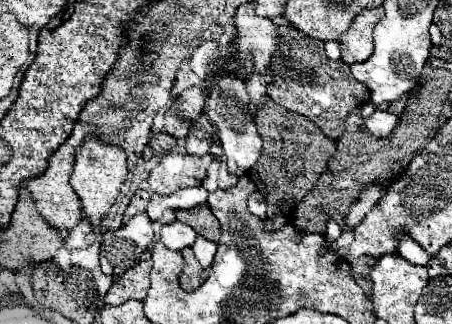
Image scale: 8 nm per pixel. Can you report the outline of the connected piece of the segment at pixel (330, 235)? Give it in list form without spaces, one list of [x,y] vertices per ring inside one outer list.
[[[329,221],[329,223],[327,223],[327,231],[325,231],[325,241],[323,241],[323,253],[329,251],[329,245],[331,245],[339,235],[341,235],[341,227],[339,227],[339,223]]]

